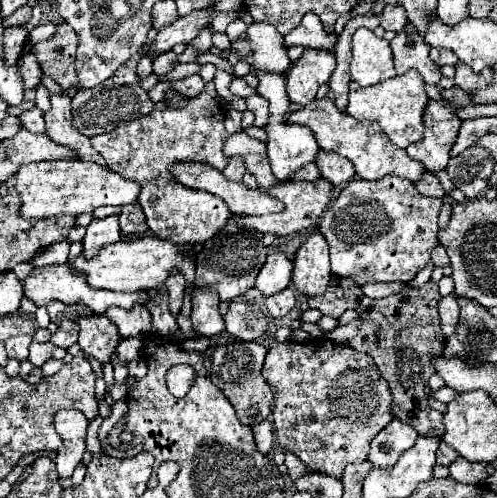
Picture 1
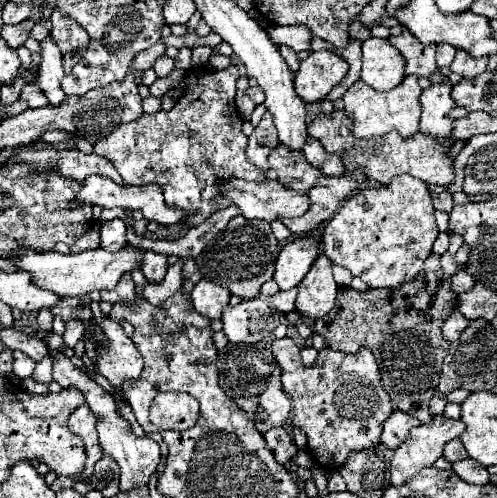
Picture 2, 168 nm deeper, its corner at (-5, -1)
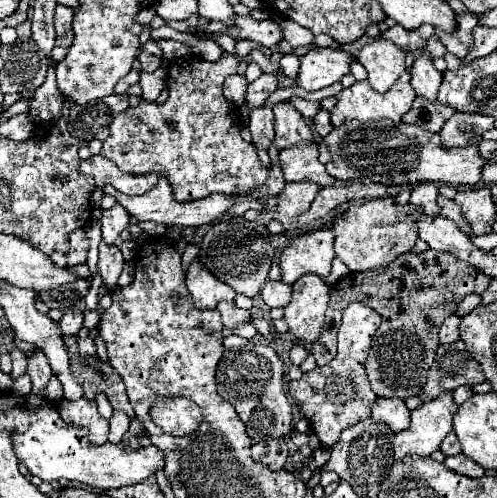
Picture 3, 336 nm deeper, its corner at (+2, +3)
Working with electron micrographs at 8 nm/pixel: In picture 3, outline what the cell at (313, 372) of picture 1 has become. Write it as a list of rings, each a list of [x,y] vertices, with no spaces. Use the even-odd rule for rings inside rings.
[[[351,303],[341,319],[339,351],[335,359],[323,367],[315,367],[313,371],[303,373],[301,379],[289,383],[289,395],[299,405],[299,411],[309,421],[313,433],[317,435],[321,447],[325,449],[333,449],[343,429],[353,427],[359,421],[371,417],[373,401],[377,401],[377,395],[369,387],[363,363],[367,359],[371,339],[379,325],[381,325],[381,317],[377,311],[361,303]]]

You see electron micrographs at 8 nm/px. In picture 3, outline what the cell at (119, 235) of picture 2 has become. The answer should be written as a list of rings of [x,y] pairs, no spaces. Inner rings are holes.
[[[115,205],[113,209],[103,211],[103,217],[101,217],[103,241],[109,245],[115,245],[119,241],[121,231],[127,227],[127,223],[129,223],[129,213],[123,211],[121,205]]]

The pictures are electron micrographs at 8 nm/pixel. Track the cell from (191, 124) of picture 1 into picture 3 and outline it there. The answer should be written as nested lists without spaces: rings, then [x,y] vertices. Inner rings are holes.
[[[223,53],[219,61],[209,63],[201,57],[185,55],[181,59],[173,59],[169,65],[169,99],[163,105],[141,101],[137,107],[129,107],[121,115],[117,115],[111,123],[109,137],[103,141],[101,155],[117,163],[117,167],[131,175],[161,175],[173,183],[173,195],[181,201],[195,201],[209,193],[223,193],[223,195],[247,195],[259,191],[269,171],[259,161],[257,149],[243,141],[241,137],[241,115],[239,107],[229,103],[223,97],[223,81],[225,77],[237,73],[237,57]]]

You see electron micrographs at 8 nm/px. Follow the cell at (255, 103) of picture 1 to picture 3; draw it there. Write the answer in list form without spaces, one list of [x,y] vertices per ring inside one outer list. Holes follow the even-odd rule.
[[[257,107],[249,119],[249,131],[257,149],[269,149],[269,143],[273,143],[275,137],[273,111],[269,107]]]

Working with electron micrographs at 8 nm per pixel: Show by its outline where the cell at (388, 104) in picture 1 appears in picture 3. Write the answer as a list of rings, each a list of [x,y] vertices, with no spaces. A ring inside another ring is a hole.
[[[403,73],[393,85],[389,91],[385,93],[377,93],[367,81],[357,81],[353,83],[351,87],[345,87],[339,95],[337,95],[337,105],[335,109],[331,111],[331,123],[335,127],[339,127],[341,123],[349,121],[349,119],[359,119],[359,121],[371,121],[371,119],[391,119],[393,123],[401,123],[401,117],[411,109],[411,103],[413,99],[417,97],[417,93],[413,91],[411,87],[411,75],[409,73]]]

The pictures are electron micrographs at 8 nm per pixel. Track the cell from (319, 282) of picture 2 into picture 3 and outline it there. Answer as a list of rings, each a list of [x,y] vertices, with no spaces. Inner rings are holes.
[[[303,275],[293,283],[291,303],[285,307],[285,321],[289,333],[303,343],[313,343],[321,335],[325,323],[325,309],[329,301],[329,287],[319,275]]]

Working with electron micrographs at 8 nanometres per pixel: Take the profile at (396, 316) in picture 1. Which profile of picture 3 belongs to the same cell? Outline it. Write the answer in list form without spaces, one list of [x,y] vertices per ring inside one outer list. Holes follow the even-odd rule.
[[[427,249],[425,253],[407,253],[397,257],[387,269],[349,273],[331,285],[329,309],[325,315],[325,327],[321,339],[311,345],[317,365],[331,362],[337,354],[337,325],[349,303],[359,302],[381,315],[381,327],[373,337],[369,349],[365,371],[371,389],[379,397],[399,397],[407,401],[409,397],[419,397],[427,379],[427,371],[433,363],[435,351],[439,347],[439,327],[455,313],[461,299],[473,293],[475,287],[475,267],[457,259],[451,253],[441,253]]]

